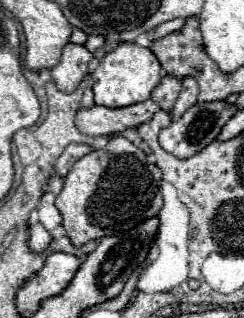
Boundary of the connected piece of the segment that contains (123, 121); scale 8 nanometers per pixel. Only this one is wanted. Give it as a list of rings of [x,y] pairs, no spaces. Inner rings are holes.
[[[148,99],[136,105],[120,107],[120,109],[110,109],[110,107],[90,107],[90,109],[80,109],[76,115],[76,127],[84,135],[114,135],[130,127],[138,127],[142,123],[148,123],[154,113],[158,111],[158,105]]]

